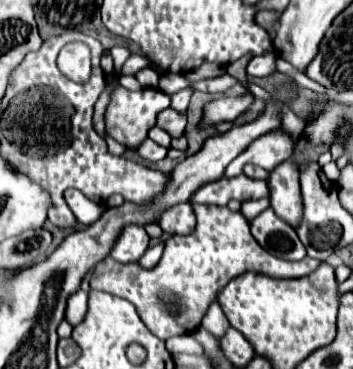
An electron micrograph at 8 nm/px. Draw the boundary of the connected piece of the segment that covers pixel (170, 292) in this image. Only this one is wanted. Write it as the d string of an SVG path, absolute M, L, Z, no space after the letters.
M192 202L192 208L198 220L194 232L188 236L170 236L170 240L166 240L166 250L154 268L146 270L140 264L120 264L108 256L94 268L90 278L90 288L132 302L140 320L160 340L196 330L210 302L242 272L254 270L270 278L302 278L320 264L308 256L302 262L288 262L268 254L250 234L246 218L240 212L232 212L228 206Z

